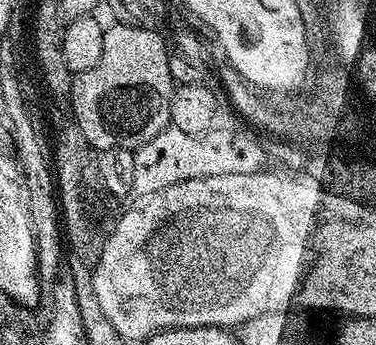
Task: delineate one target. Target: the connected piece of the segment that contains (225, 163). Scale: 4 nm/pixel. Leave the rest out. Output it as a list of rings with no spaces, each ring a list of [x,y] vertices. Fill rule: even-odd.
[[[170,126],[155,134],[151,142],[143,142],[143,146],[133,149],[135,182],[132,195],[155,194],[155,190],[163,190],[191,178],[207,178],[211,174],[255,174],[266,167],[267,148],[264,143],[261,145],[249,132],[221,127],[196,136]]]

